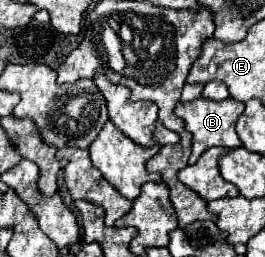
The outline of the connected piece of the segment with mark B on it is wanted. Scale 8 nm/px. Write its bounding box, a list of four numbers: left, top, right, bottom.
[175,97,245,163]

